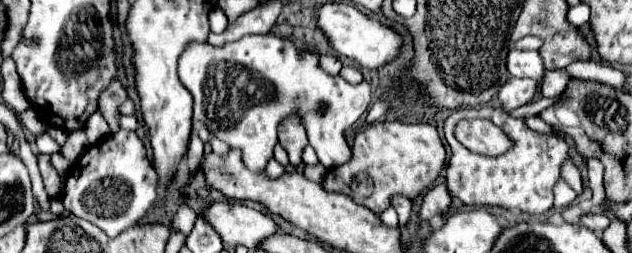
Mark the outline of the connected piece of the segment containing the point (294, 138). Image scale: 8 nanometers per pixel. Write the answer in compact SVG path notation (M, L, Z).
M293 113L291 117L279 123L277 131L279 131L279 143L287 151L291 165L297 167L301 163L301 151L307 145L307 133L305 133L301 117Z

